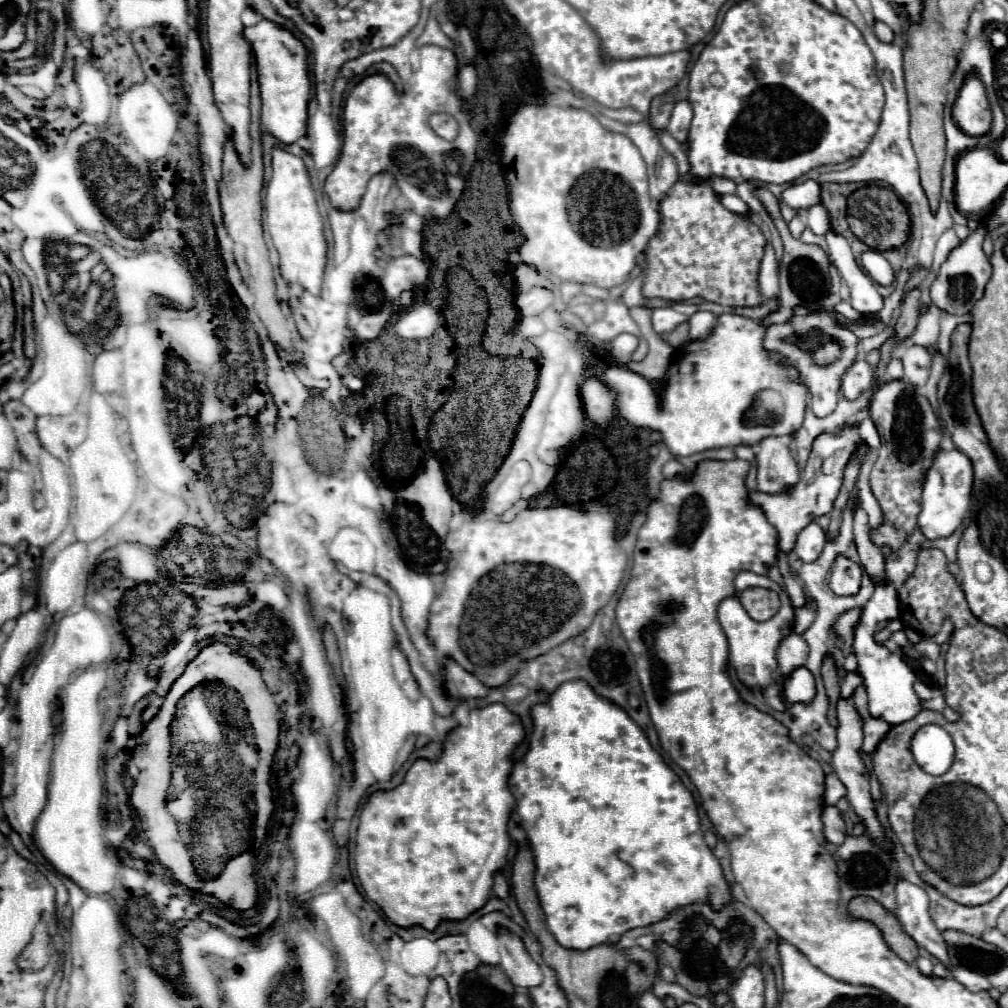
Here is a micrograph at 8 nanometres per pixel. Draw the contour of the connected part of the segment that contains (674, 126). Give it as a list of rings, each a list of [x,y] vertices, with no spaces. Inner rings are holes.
[[[679,101],[679,103],[675,103],[675,107],[673,107],[673,111],[671,111],[669,127],[667,127],[669,133],[671,133],[677,141],[683,143],[683,141],[687,139],[691,119],[693,119],[693,111],[691,111],[689,101]]]

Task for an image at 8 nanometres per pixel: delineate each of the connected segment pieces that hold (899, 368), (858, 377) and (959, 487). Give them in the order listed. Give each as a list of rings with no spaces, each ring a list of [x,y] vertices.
[[[891,357],[887,369],[885,369],[885,381],[891,381],[891,379],[901,379],[903,377],[903,363],[899,357]]]
[[[855,361],[843,375],[841,387],[843,387],[845,399],[855,401],[863,393],[863,389],[871,385],[871,379],[873,379],[873,371],[869,369],[869,365],[865,361]]]
[[[939,449],[923,481],[923,499],[921,499],[923,507],[919,513],[919,529],[923,531],[923,535],[927,539],[941,539],[953,535],[969,511],[971,491],[973,491],[973,467],[967,455],[957,449],[953,451]]]

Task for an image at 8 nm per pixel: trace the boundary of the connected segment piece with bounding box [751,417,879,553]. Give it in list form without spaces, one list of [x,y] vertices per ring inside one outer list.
[[[865,417],[859,423],[853,423],[847,429],[841,429],[835,433],[825,431],[823,435],[817,435],[813,449],[811,449],[811,455],[809,455],[809,461],[803,467],[801,479],[795,485],[795,489],[789,489],[789,493],[763,495],[759,491],[751,491],[751,501],[755,505],[759,505],[765,511],[769,523],[773,523],[777,527],[781,551],[789,553],[795,545],[797,533],[807,523],[811,523],[813,519],[817,519],[821,515],[827,515],[833,509],[833,501],[835,501],[835,497],[841,489],[841,483],[843,483],[845,465],[851,461],[851,457],[855,457],[859,445],[867,445],[869,449],[879,449],[879,435],[877,435],[877,429],[875,429],[871,417]]]

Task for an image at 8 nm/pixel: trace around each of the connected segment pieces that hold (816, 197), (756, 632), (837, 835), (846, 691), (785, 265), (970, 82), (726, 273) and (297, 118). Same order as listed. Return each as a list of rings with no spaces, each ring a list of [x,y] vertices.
[[[803,181],[803,183],[795,183],[793,187],[787,187],[781,193],[781,199],[793,207],[793,209],[809,209],[811,205],[821,201],[821,193],[819,193],[819,183],[817,181]]]
[[[743,571],[737,575],[735,579],[735,587],[755,587],[755,585],[763,585],[763,587],[775,587],[775,591],[779,593],[781,599],[781,609],[779,613],[763,623],[753,621],[747,611],[741,607],[737,595],[729,597],[725,601],[721,601],[719,605],[719,623],[727,635],[729,641],[729,661],[737,671],[737,677],[743,685],[751,687],[751,689],[765,689],[771,685],[773,681],[773,671],[777,669],[777,647],[781,643],[783,637],[787,637],[793,629],[793,621],[795,621],[795,609],[787,597],[787,593],[783,591],[781,585],[777,585],[775,581],[771,581],[765,575],[755,575],[751,571]]]
[[[827,805],[823,809],[823,825],[825,825],[825,839],[835,845],[841,845],[847,833],[845,833],[845,821],[841,817],[841,811],[835,805]]]
[[[853,671],[853,673],[847,673],[843,683],[841,683],[841,697],[851,697],[853,691],[863,683],[863,679],[859,679],[859,673]]]
[[[757,187],[755,189],[755,197],[761,201],[761,205],[765,207],[765,211],[771,215],[781,239],[783,239],[783,245],[785,245],[785,255],[781,259],[781,265],[779,265],[779,279],[781,279],[781,291],[779,291],[779,305],[773,313],[769,313],[767,317],[763,317],[759,323],[761,325],[773,325],[773,323],[785,323],[789,321],[791,317],[791,311],[795,305],[819,305],[823,297],[829,295],[829,291],[823,291],[823,289],[829,289],[829,259],[827,259],[827,253],[819,247],[819,245],[809,245],[809,243],[803,243],[799,239],[793,239],[791,233],[787,231],[787,223],[785,219],[781,217],[781,211],[779,211],[779,201],[777,197],[767,191],[765,187]]]
[[[975,75],[965,79],[959,97],[953,105],[953,119],[967,135],[973,137],[985,135],[989,131],[991,109],[989,101],[985,99],[985,87]]]
[[[677,181],[669,195],[661,201],[661,225],[655,237],[649,241],[645,251],[645,285],[643,293],[647,297],[663,297],[673,301],[703,297],[707,301],[719,305],[757,305],[759,285],[757,285],[757,271],[765,249],[765,237],[761,229],[733,211],[727,211],[719,199],[719,195],[709,185],[695,185]]]
[[[261,19],[257,25],[247,27],[243,31],[245,41],[251,45],[255,55],[257,79],[261,89],[261,125],[263,131],[273,135],[285,145],[295,143],[305,135],[307,121],[307,103],[309,103],[309,77],[307,77],[307,51],[299,39],[295,39],[289,31],[279,25]]]

